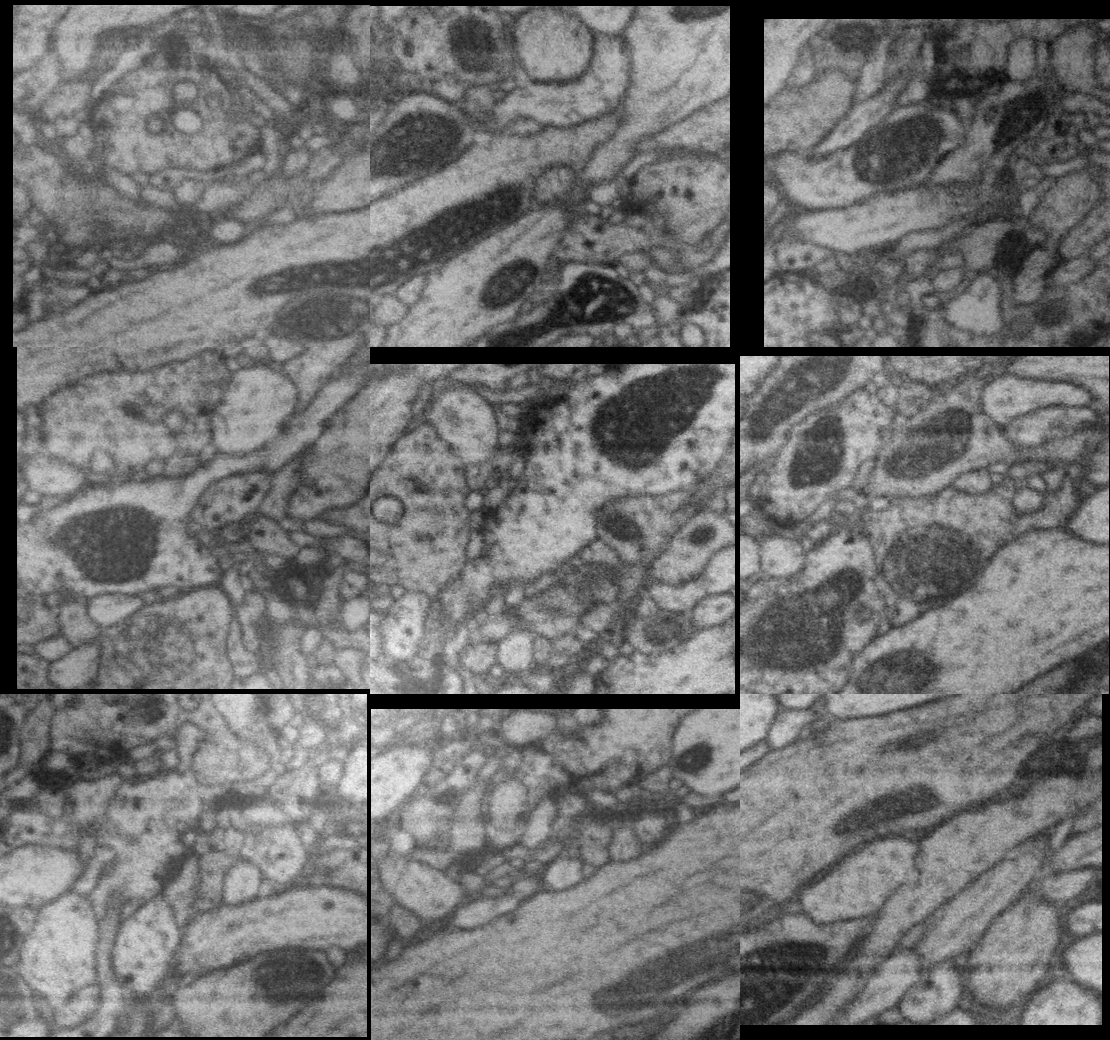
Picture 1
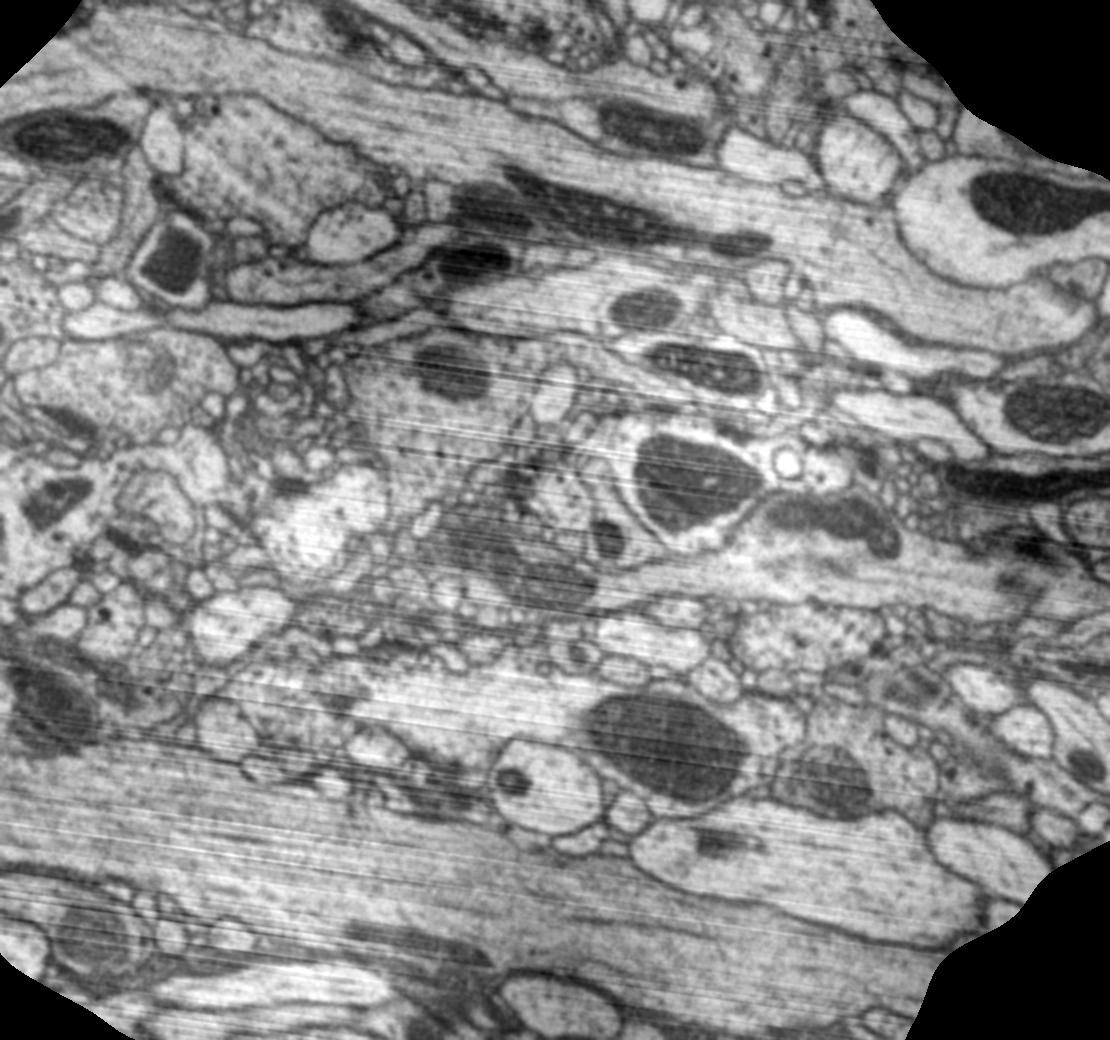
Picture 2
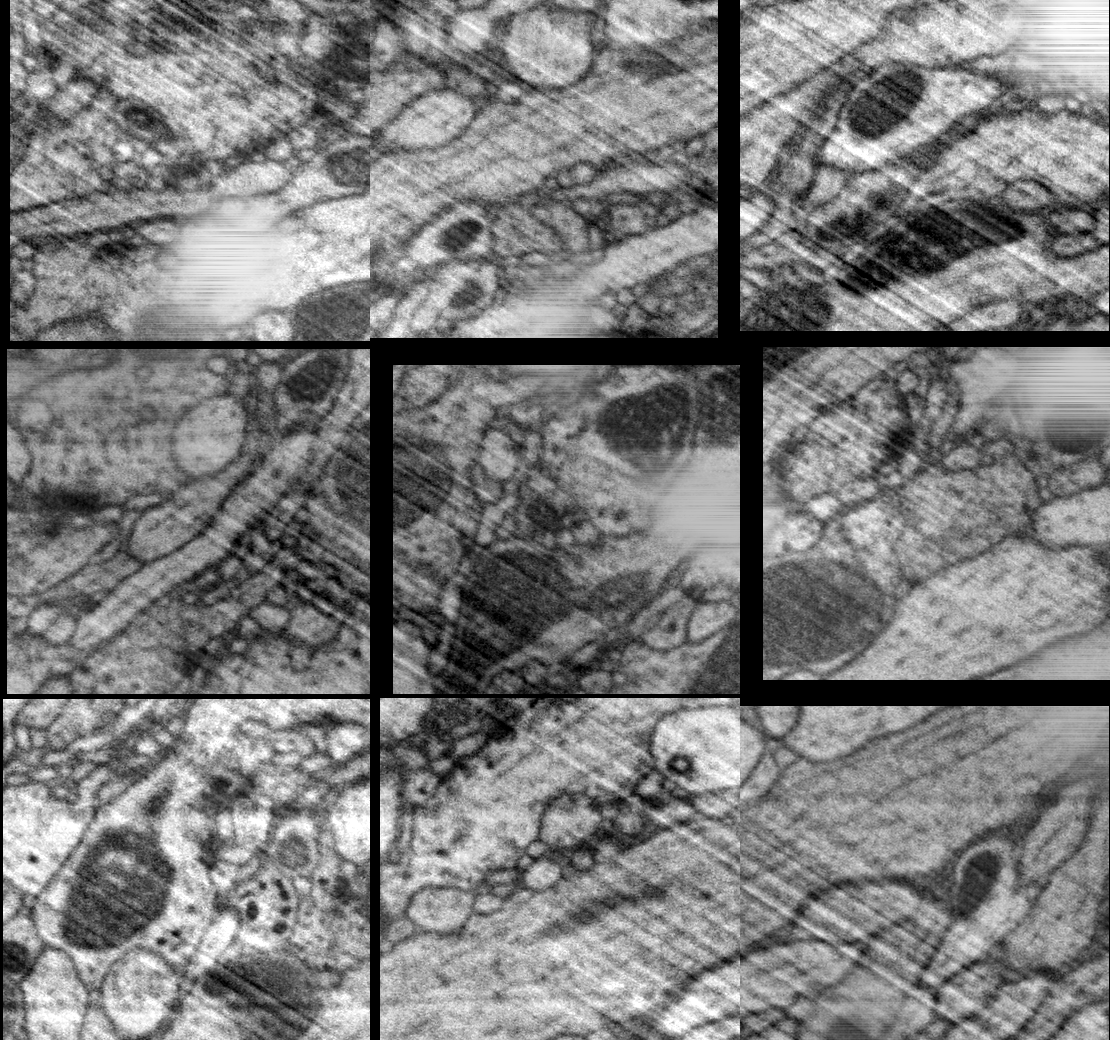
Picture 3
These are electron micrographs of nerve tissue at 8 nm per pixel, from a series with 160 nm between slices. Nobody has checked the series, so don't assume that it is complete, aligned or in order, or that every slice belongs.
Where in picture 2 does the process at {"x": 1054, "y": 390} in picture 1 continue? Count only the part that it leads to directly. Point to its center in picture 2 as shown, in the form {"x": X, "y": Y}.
{"x": 986, "y": 694}

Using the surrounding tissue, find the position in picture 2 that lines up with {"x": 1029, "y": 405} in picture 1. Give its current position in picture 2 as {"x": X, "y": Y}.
{"x": 1006, "y": 717}

